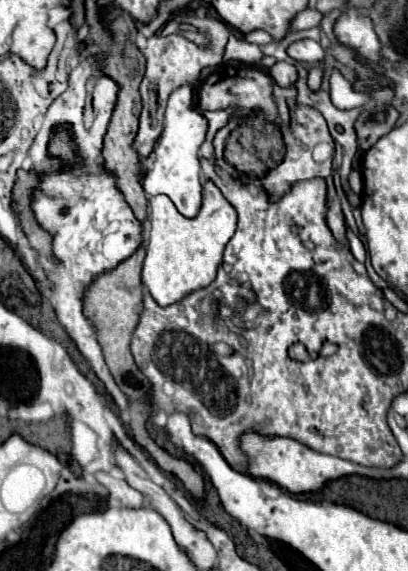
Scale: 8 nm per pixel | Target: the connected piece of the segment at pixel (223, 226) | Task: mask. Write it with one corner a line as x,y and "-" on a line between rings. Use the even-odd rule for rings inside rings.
210,179
204,181
202,189
202,207
194,219
178,215
178,209
170,203
170,199
166,199
166,195
154,195
148,199
152,229
142,269
142,283
162,307
180,301
190,291
208,287
216,277
224,247
234,235
238,219
234,207

